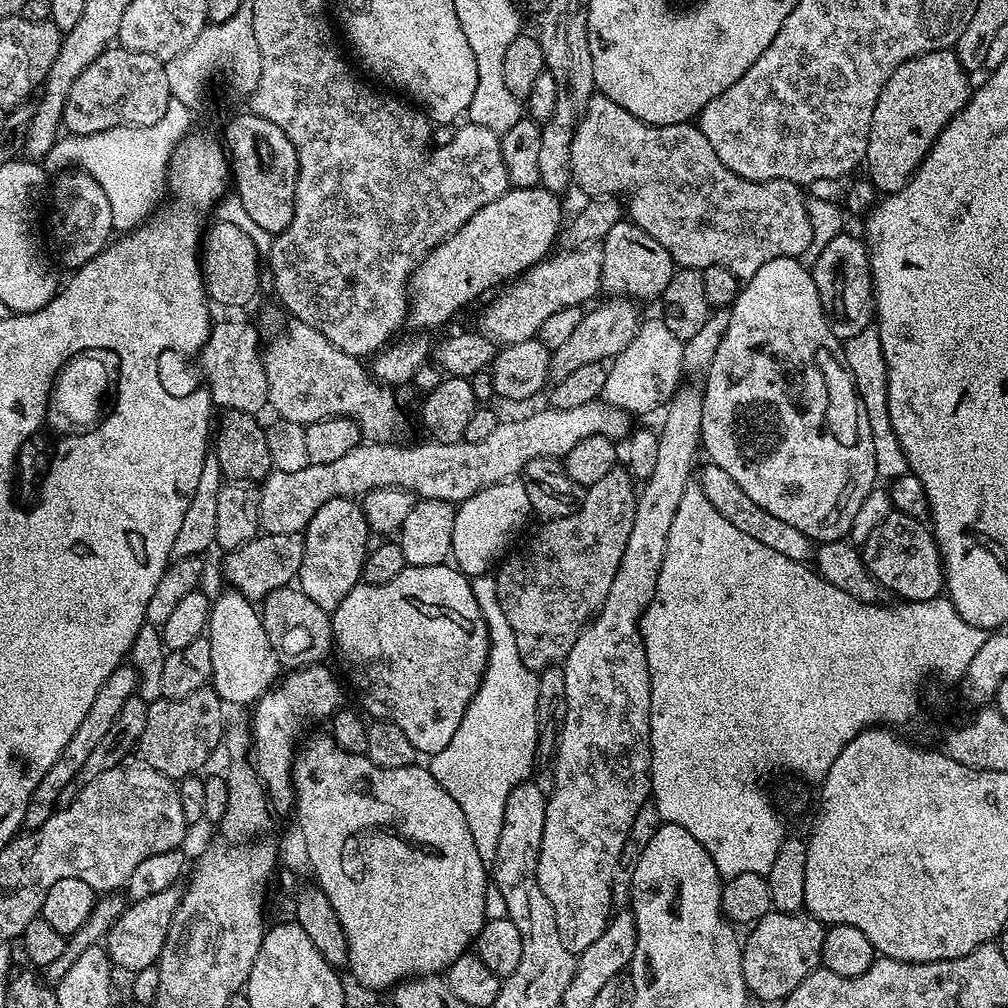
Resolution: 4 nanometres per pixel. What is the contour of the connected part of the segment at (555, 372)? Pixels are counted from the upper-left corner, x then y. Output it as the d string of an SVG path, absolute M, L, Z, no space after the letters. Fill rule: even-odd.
M611 297L604 300L596 308L585 311L582 321L578 322L569 339L551 351L549 379L553 383L562 381L579 367L601 363L615 357L633 340L642 323L642 316L639 316L636 308L638 306L627 297Z

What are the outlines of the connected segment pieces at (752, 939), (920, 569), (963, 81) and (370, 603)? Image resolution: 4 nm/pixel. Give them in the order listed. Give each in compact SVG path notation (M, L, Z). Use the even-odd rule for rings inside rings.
M767 912L756 921L752 932L742 944L742 974L744 985L753 997L760 1000L783 1001L785 996L815 968L821 967L820 955L826 928L813 916L791 912Z
M893 512L870 530L870 538L862 545L864 565L881 589L893 592L904 602L926 602L945 591L944 563L940 560L940 547L932 536L932 529L923 520Z
M943 48L930 54L922 54L902 62L894 74L882 86L882 94L878 94L878 102L874 106L874 118L870 122L868 149L864 155L867 179L872 181L877 193L891 194L902 190L910 182L910 178L918 170L918 166L926 158L926 154L934 146L938 134L958 115L968 104L970 87L968 88L969 73L956 57L955 51Z
M445 562L434 566L418 566L417 568L405 566L402 574L394 578L389 584L357 584L346 598L331 613L332 618L332 638L335 647L340 648L340 656L348 663L348 668L352 671L352 680L360 687L360 696L364 699L363 711L369 717L382 720L392 720L406 733L406 738L416 747L417 753L431 754L450 746L450 738L454 738L454 730L462 722L462 714L466 714L468 703L474 698L474 694L480 688L480 683L484 677L484 671L488 665L488 627L482 618L482 610L478 610L478 598L474 598L472 580L465 576L459 568L451 563Z

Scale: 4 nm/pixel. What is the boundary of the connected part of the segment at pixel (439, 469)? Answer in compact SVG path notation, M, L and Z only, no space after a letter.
M603 399L586 402L586 406L574 406L574 410L558 410L551 406L544 406L541 412L532 412L521 420L508 420L497 423L495 430L482 442L470 442L463 439L453 444L416 444L413 448L403 448L397 442L361 442L350 454L342 454L334 462L325 464L308 464L306 470L293 472L277 472L275 470L264 477L258 488L260 497L260 526L267 534L294 534L303 533L310 518L318 514L318 506L322 502L330 502L330 498L363 497L365 492L373 492L376 488L405 488L413 496L421 500L445 500L459 506L466 498L478 494L483 488L495 484L502 484L505 480L519 477L524 467L534 458L551 456L562 458L582 438L591 436L605 436L620 442L627 437L630 431L629 413L622 408L605 402Z

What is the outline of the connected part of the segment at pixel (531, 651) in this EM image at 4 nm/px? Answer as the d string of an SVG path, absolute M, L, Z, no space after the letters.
M623 467L612 468L602 482L594 482L586 489L582 506L578 506L574 514L541 523L528 545L521 552L513 551L495 569L498 606L502 606L502 614L506 614L510 630L514 630L519 663L532 671L529 673L539 674L552 665L563 665L577 634L599 612L606 602L606 594L610 594L610 582L614 582L614 574L618 574L624 553L620 548L620 476L623 472Z

